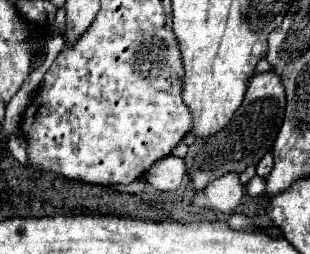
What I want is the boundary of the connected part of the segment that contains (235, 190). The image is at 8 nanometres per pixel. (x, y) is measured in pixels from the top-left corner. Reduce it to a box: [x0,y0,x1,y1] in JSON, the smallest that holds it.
[192,174,244,212]

